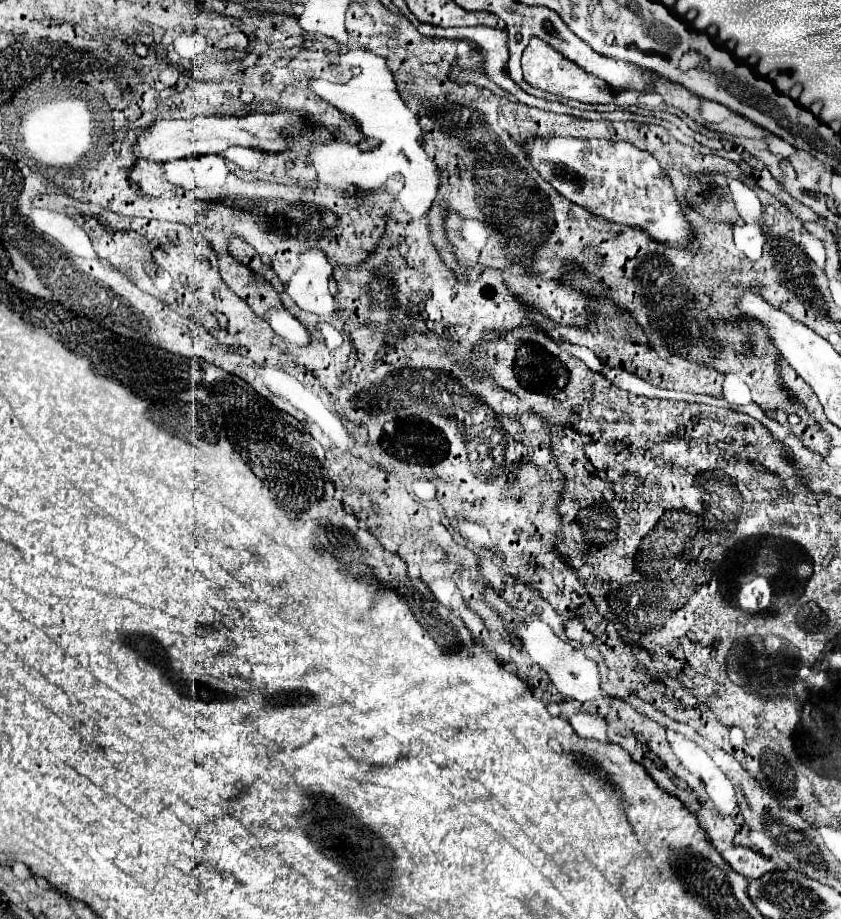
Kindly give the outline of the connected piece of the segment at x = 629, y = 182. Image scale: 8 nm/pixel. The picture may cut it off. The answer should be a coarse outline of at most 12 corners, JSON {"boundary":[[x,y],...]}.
{"boundary":[[535,140],[533,168],[591,214],[689,246],[687,208],[651,154]]}

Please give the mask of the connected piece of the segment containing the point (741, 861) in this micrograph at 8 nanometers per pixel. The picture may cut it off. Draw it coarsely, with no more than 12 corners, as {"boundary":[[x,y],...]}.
{"boundary":[[745,846],[721,856],[737,874],[761,878],[785,870]]}

